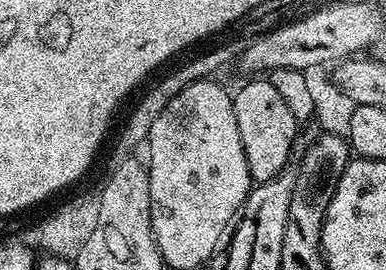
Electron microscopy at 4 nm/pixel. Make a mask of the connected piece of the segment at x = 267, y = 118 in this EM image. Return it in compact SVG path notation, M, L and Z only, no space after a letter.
M250 79L239 93L233 94L236 111L236 127L240 127L240 143L244 143L244 155L248 159L251 182L272 179L287 168L286 160L294 149L294 136L300 122L288 111L288 103L276 92L268 79Z

